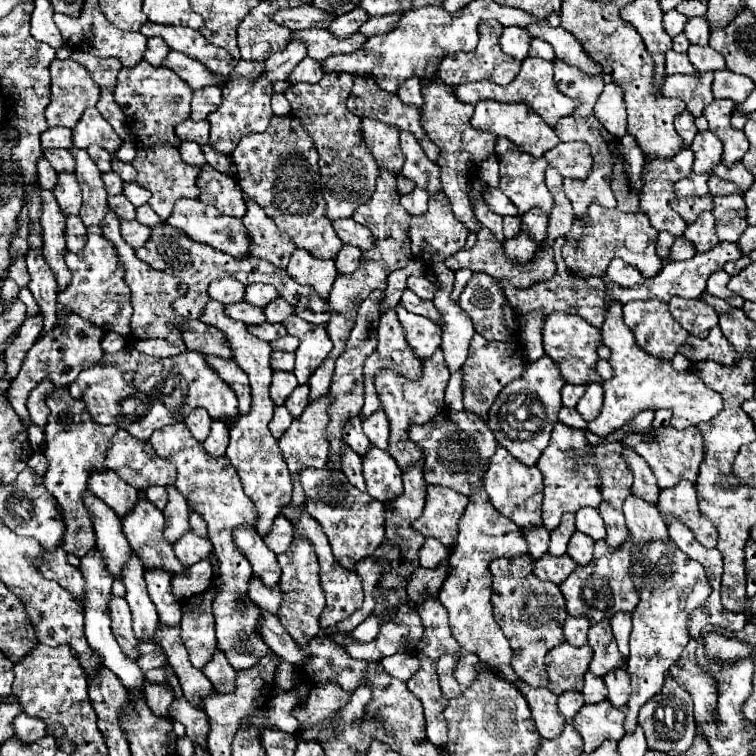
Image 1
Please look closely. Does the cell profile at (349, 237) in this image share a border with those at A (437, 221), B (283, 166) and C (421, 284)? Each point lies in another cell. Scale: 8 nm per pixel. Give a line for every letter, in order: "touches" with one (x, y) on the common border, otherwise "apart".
A: apart
B: touches (337, 233)
C: apart

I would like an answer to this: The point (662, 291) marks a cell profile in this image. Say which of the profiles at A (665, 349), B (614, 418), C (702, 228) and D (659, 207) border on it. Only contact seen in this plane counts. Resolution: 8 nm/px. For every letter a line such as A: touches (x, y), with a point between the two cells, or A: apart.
A: touches (645, 299)
B: touches (616, 300)
C: touches (707, 250)
D: apart

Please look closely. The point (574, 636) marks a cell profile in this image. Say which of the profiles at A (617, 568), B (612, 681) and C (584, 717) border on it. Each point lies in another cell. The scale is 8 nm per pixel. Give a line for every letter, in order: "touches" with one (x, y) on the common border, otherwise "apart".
A: touches (581, 615)
B: apart
C: apart

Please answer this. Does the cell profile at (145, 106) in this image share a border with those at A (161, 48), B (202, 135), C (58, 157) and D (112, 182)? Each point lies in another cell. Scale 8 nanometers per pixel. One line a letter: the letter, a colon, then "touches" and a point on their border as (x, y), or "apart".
A: touches (151, 64)
B: touches (175, 127)
C: apart
D: apart

